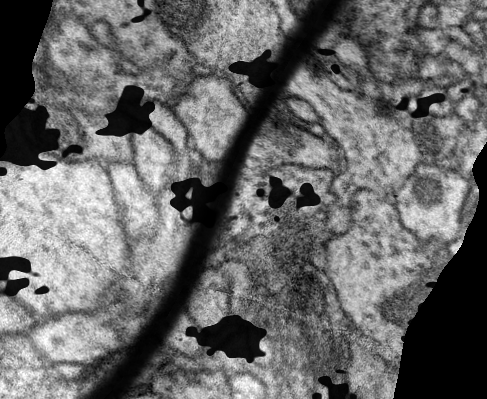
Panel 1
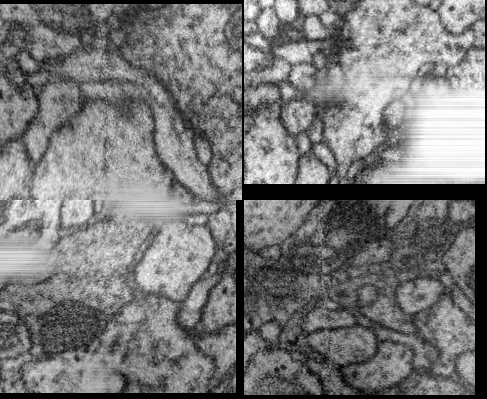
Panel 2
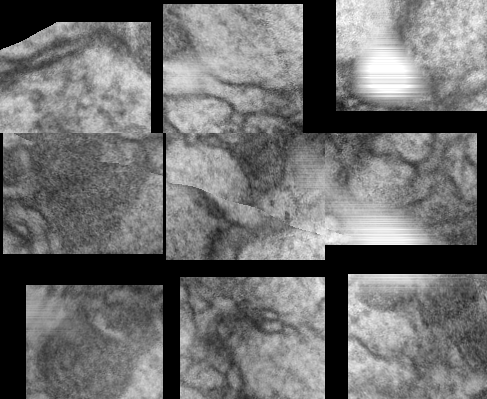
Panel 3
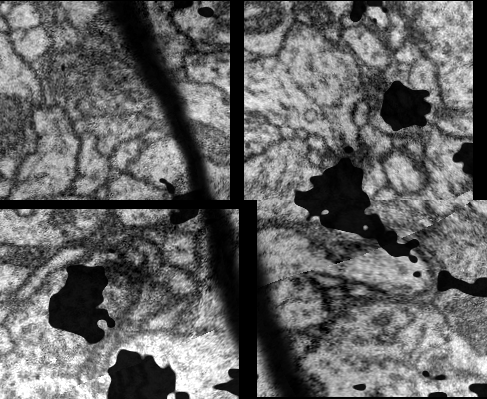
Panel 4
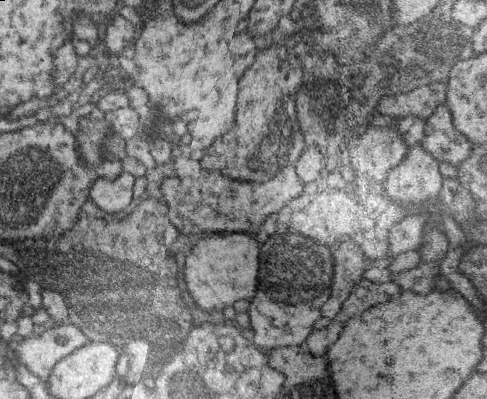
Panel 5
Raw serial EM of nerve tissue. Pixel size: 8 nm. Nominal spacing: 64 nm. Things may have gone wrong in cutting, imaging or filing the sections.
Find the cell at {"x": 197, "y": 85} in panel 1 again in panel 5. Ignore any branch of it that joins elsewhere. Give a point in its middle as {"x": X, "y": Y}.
{"x": 223, "y": 269}

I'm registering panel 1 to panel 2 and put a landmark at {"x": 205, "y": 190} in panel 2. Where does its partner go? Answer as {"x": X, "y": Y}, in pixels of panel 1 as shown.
{"x": 17, "y": 354}

